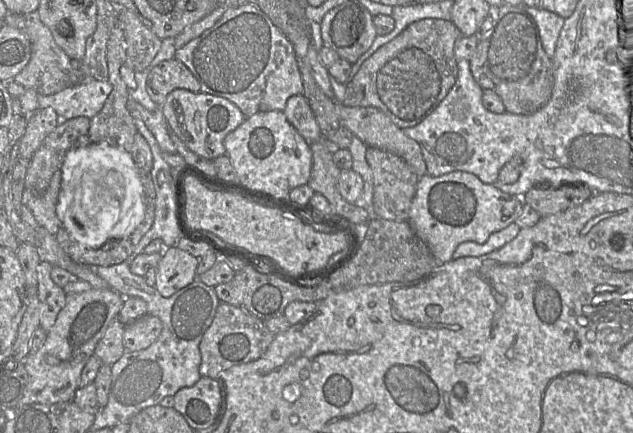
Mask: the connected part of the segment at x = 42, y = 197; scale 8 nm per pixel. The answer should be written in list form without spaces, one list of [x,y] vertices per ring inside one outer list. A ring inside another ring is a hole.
[[[56,171],[44,193],[31,193],[24,188],[23,203],[31,210],[39,226],[56,235],[61,222],[56,213],[56,205],[61,187],[61,171]]]

